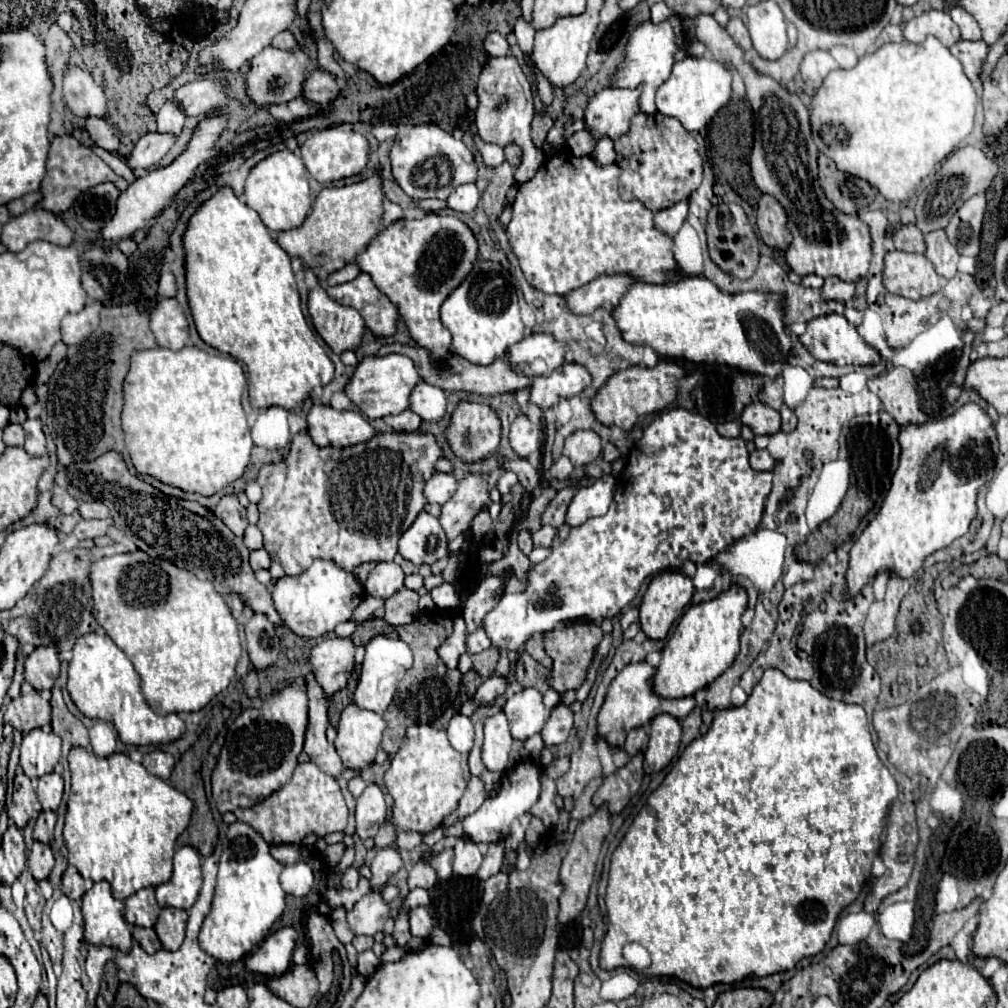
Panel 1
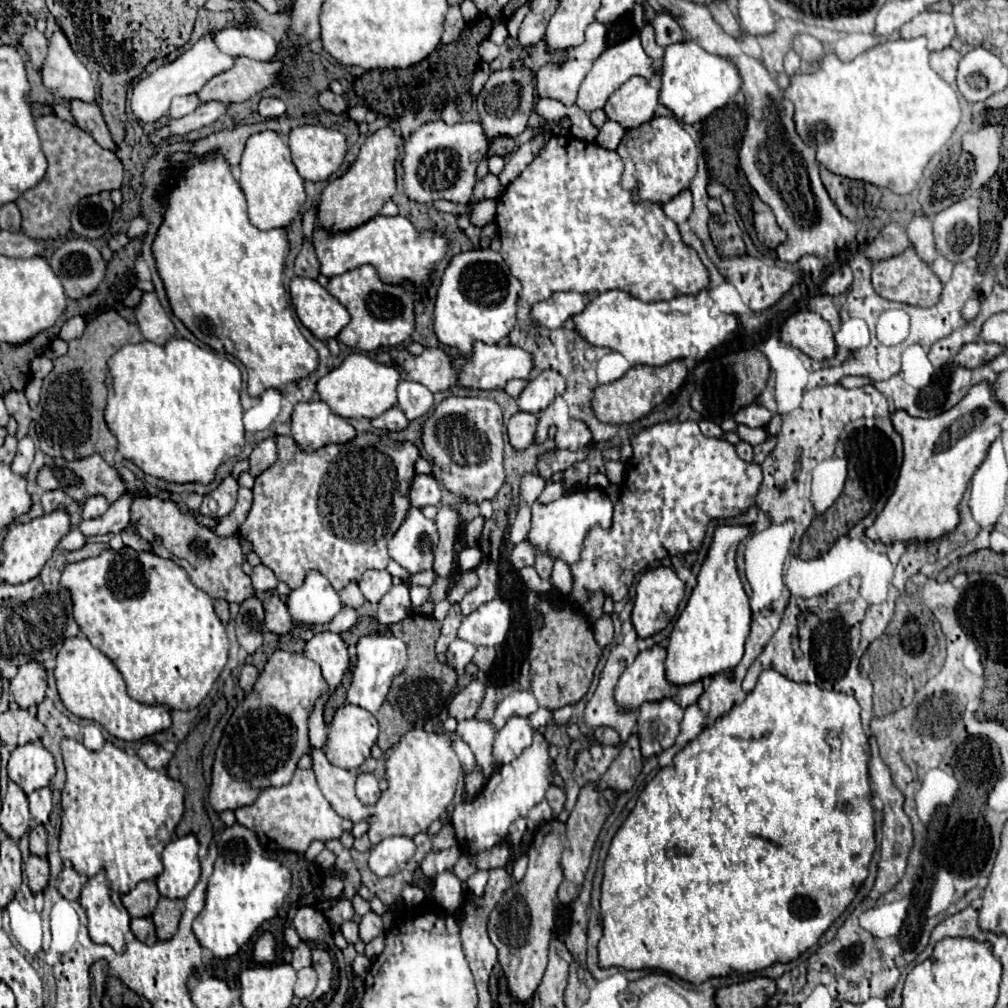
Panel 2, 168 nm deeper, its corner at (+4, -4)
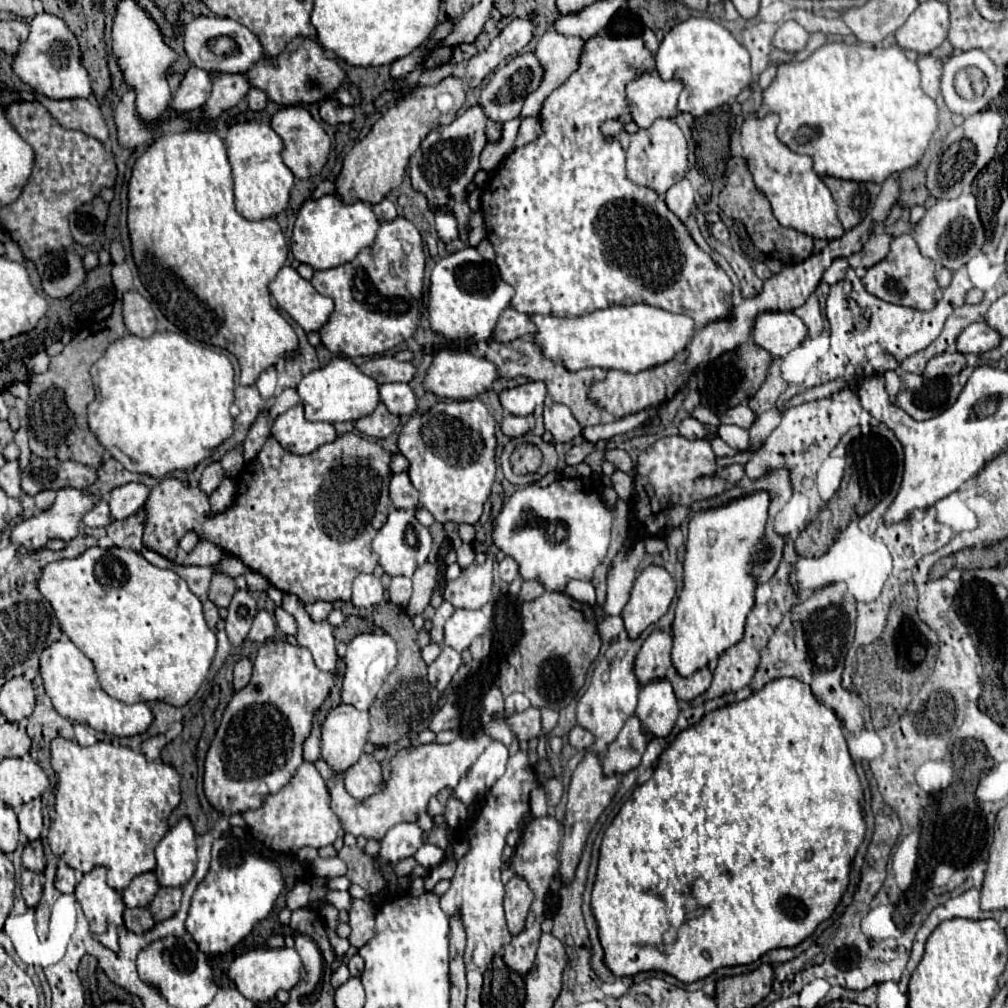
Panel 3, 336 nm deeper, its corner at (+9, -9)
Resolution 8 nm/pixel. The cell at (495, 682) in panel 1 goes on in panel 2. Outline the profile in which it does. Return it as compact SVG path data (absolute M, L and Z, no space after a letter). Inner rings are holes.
M472 681L468 687L464 687L450 703L448 713L450 717L462 721L462 719L472 719L484 699L484 683Z

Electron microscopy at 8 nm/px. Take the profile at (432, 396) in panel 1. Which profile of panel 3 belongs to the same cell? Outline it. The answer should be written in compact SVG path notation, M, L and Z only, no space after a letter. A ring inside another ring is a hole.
M381 384L379 398L389 408L389 412L397 416L411 416L417 408L417 398L407 384Z

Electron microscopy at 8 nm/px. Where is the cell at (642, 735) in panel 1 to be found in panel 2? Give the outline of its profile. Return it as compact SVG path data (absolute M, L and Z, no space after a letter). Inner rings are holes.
M598 727L598 729L594 731L594 737L596 737L596 741L602 743L602 745L612 745L612 747L622 745L620 735L618 735L614 729L608 729L608 727Z

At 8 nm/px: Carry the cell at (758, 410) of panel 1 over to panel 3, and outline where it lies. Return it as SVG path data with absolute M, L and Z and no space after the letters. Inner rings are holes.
M737 404L735 408L729 408L723 416L719 416L721 424L735 424L741 428L749 428L755 422L755 414L747 404Z

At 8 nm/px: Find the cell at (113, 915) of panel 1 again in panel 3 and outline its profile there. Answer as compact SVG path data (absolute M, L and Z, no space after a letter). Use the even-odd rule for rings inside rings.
M93 868L75 888L75 896L89 920L91 934L113 952L119 950L117 936L123 928L123 898L105 882L105 868Z

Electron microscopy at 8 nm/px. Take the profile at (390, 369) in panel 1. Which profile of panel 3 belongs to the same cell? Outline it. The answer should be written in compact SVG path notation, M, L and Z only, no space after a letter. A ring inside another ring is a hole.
M333 358L327 366L309 372L297 384L297 394L305 408L305 418L309 422L347 422L359 420L375 410L379 404L379 384L365 376L349 358Z

